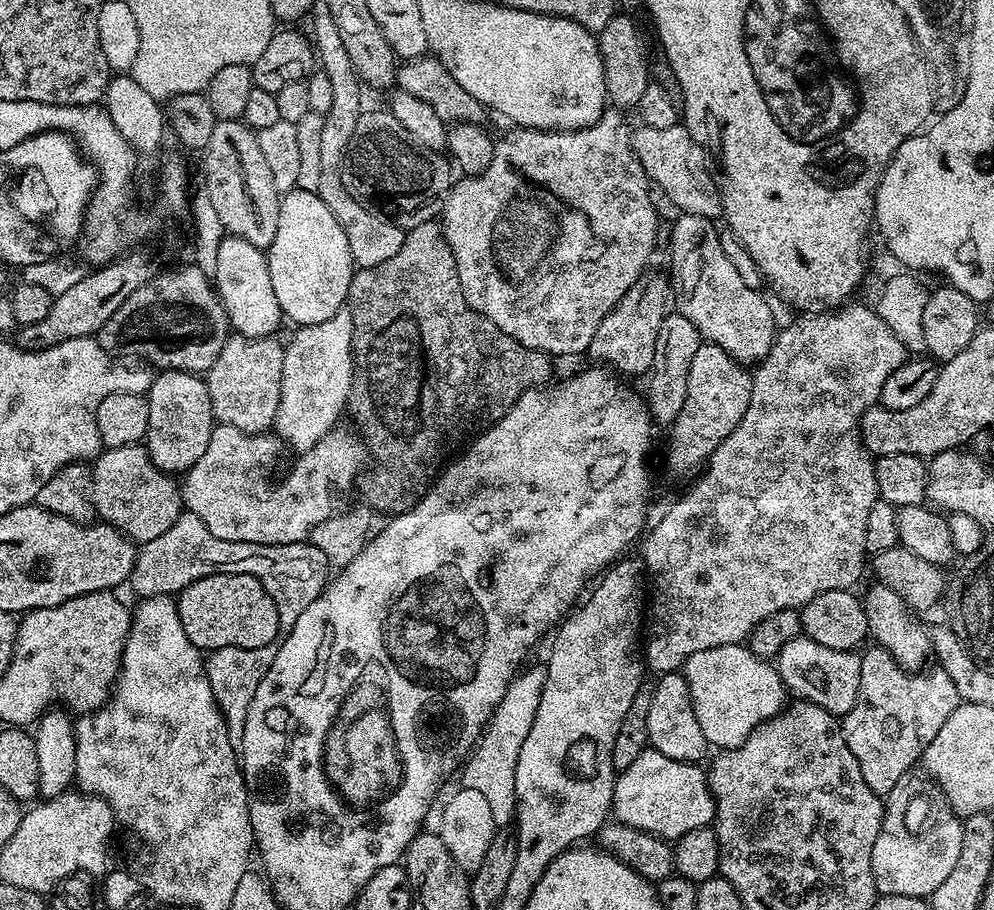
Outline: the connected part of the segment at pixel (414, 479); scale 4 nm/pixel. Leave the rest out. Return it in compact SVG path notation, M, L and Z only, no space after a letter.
M427 220L407 229L404 233L402 250L398 250L398 254L394 254L388 261L378 262L378 266L369 268L356 268L352 274L346 307L353 318L352 366L354 369L346 412L349 417L352 415L353 422L357 424L355 427L358 429L358 435L363 440L367 455L370 457L370 463L358 477L358 488L360 484L360 492L365 500L363 503L369 509L377 508L378 511L385 512L385 517L397 516L415 506L428 493L433 480L440 475L450 458L455 457L469 443L470 438L483 432L485 428L497 424L512 409L514 402L518 402L518 398L526 394L526 390L547 385L553 379L553 357L547 352L539 352L536 348L522 346L522 342L498 330L494 322L486 319L481 312L475 312L466 302L462 294L462 286L458 282L458 266L454 262L454 254L444 241L443 227L436 220Z

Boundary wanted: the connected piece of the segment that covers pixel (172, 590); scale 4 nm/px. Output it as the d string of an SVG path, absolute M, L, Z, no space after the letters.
M184 510L166 534L154 538L154 542L139 545L130 585L140 598L178 594L186 586L198 582L198 578L206 578L210 574L250 574L258 578L270 598L274 598L274 606L278 606L280 631L286 634L294 622L298 622L302 610L306 610L306 606L310 606L310 602L324 591L330 580L330 565L326 554L322 554L322 550L311 542L255 544L214 538L198 514Z

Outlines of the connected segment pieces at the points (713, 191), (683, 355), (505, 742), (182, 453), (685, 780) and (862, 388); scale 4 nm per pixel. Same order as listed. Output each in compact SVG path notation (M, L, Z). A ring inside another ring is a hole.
M677 122L674 126L666 126L666 130L654 130L653 128L637 127L631 133L630 141L632 153L638 158L644 175L657 189L664 191L664 196L674 207L686 216L704 216L710 221L715 221L721 215L720 190L716 186L713 173L708 173L708 164L704 161L705 149L696 143L695 138L689 134L683 123Z
M665 315L662 326L658 326L658 338L654 338L654 362L646 376L646 403L657 425L670 426L678 418L682 402L686 402L686 378L690 370L690 358L694 358L701 342L700 331L685 316Z
M540 667L517 673L503 695L502 701L495 707L489 723L485 725L476 747L469 753L460 775L463 787L477 790L486 798L497 827L505 827L515 819L516 791L514 790L514 766L517 765L518 752L533 726L541 700L545 671Z
M164 370L147 385L147 388L150 426L146 447L150 458L161 470L169 474L190 471L194 462L202 458L214 427L207 379L194 372Z
M650 746L630 766L619 769L611 815L619 823L675 842L690 830L709 827L716 818L716 804L708 789L708 777L699 763L666 758Z
M845 303L843 306L826 312L800 314L793 324L779 329L772 349L766 358L760 361L752 377L752 393L750 406L746 406L746 414L742 414L742 422L714 450L702 471L691 481L692 489L681 495L659 525L647 530L643 537L644 556L642 563L647 575L652 575L652 584L656 593L650 596L650 612L652 608L652 625L648 628L648 645L643 645L642 656L647 667L656 674L674 672L683 669L684 660L698 650L710 650L714 646L727 644L744 644L749 634L770 614L778 614L778 610L804 607L810 598L822 594L826 590L855 589L860 575L866 572L866 517L870 514L870 506L880 495L876 481L876 466L871 452L864 448L863 439L858 435L860 420L864 411L877 403L882 394L882 382L898 370L906 359L904 343L892 333L890 326L882 322L875 307L864 304Z

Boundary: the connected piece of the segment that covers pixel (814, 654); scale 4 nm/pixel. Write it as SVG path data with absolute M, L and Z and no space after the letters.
M801 634L794 638L794 642L786 642L786 646L782 646L776 655L774 667L785 689L793 697L822 706L837 718L843 718L856 705L860 685L860 656L855 651L830 650L830 646L822 646Z

